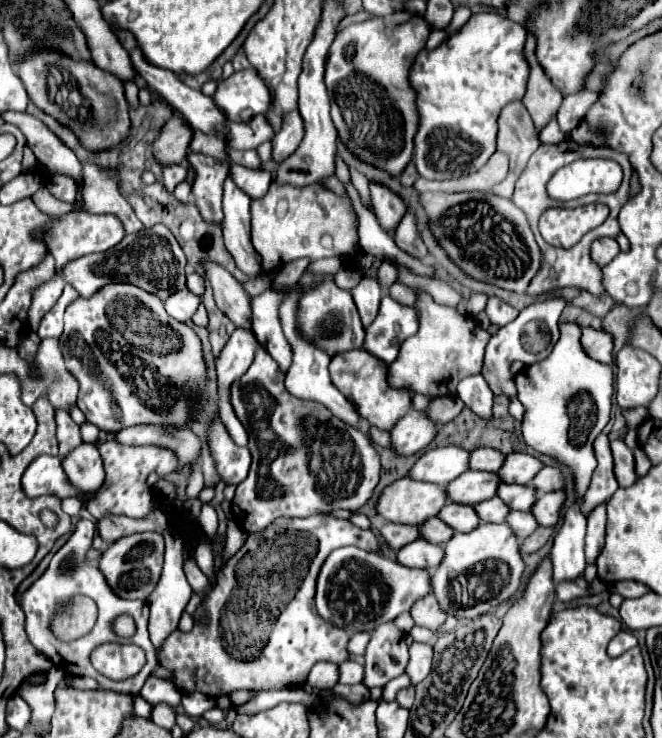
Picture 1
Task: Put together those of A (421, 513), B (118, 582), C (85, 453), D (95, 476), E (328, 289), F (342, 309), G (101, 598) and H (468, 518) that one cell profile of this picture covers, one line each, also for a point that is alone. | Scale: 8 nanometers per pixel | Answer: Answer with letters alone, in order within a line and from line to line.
A
B
C D
E F
G
H

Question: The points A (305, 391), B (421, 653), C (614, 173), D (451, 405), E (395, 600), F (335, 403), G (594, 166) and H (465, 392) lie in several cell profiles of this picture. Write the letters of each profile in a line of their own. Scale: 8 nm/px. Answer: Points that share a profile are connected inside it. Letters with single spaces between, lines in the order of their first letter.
A F
B
C G
D
E
H

